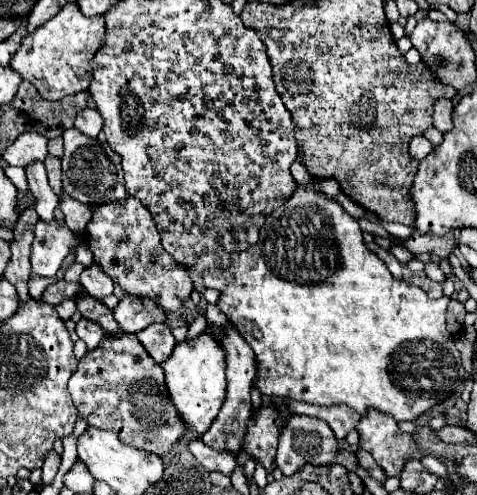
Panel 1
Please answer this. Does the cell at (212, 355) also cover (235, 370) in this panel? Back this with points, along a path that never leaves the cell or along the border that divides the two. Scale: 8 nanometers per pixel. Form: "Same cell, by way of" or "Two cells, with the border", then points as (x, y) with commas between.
Two cells, with the border (201, 437), (214, 423), (225, 400), (227, 386), (226, 361), (221, 343)

